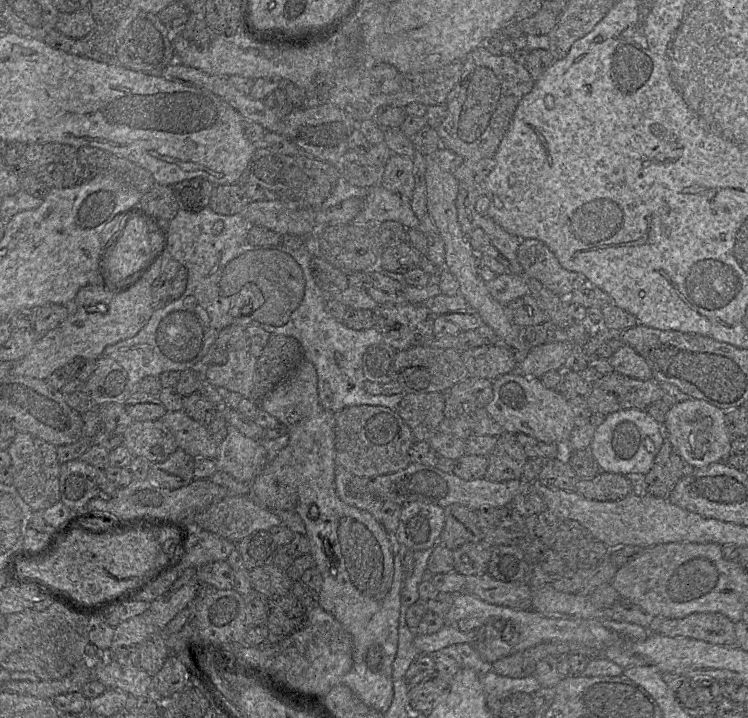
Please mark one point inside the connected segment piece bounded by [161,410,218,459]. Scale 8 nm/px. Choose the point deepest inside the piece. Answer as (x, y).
(192, 437)

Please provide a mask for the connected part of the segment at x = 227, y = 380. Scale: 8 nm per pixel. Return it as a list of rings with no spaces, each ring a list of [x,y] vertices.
[[[247,349],[233,350],[228,353],[224,364],[204,369],[203,377],[215,387],[223,387],[248,398],[254,384],[256,360]]]

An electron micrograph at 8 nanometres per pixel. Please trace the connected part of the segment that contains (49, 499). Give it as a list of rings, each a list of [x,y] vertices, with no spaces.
[[[17,432],[7,451],[11,457],[11,485],[32,511],[43,511],[60,500],[60,463],[57,460],[56,446],[29,433]]]

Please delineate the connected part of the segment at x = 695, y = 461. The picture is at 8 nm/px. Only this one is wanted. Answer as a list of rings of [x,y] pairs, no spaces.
[[[689,399],[670,406],[663,424],[665,440],[669,441],[683,461],[695,469],[725,461],[732,437],[725,426],[725,411],[699,399]]]

